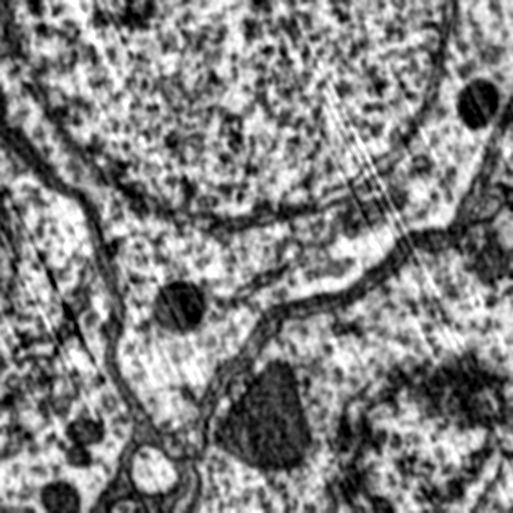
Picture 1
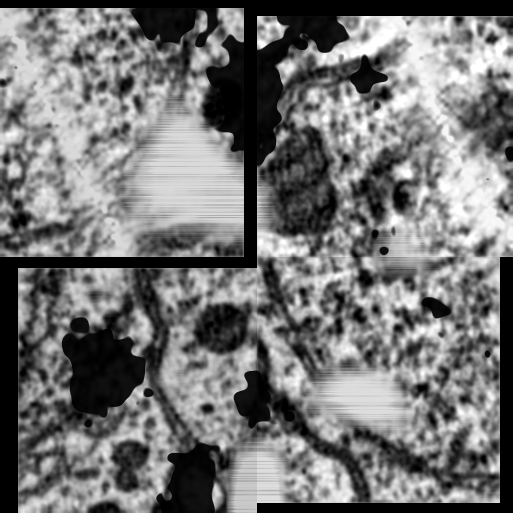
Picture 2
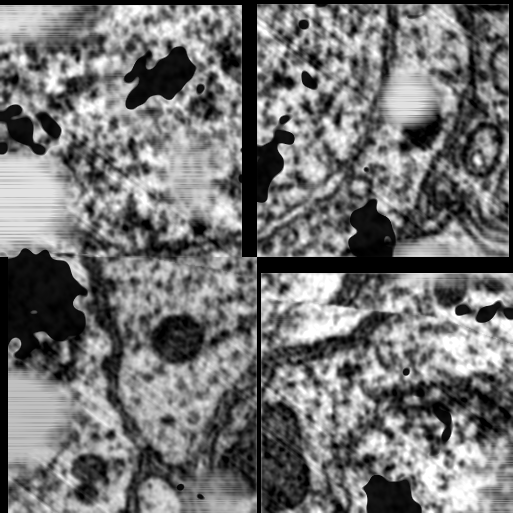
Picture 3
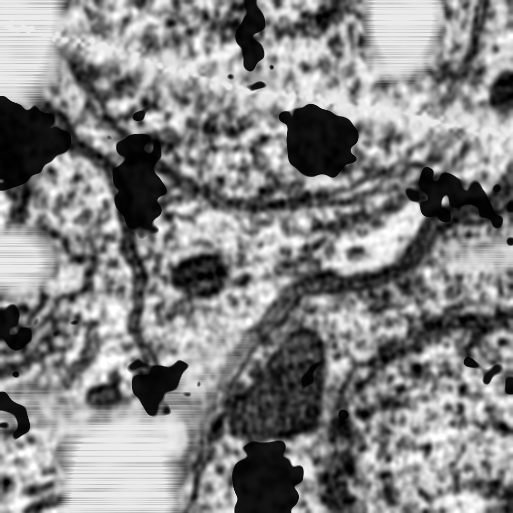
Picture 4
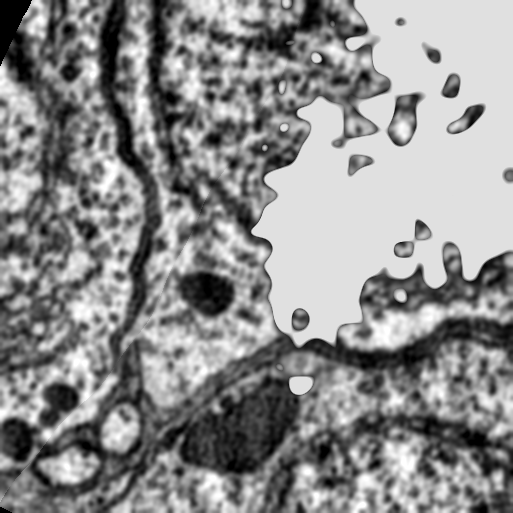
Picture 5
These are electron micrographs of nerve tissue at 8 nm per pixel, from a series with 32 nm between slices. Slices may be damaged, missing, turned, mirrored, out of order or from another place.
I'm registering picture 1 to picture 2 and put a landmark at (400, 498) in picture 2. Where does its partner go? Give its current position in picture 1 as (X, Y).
(131, 240)

